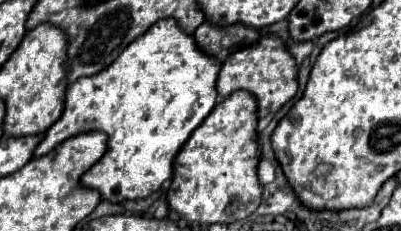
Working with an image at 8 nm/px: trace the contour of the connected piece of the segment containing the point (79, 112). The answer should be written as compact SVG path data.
M172 18L156 22L150 30L146 30L146 34L142 34L142 38L130 42L130 46L126 46L126 50L106 70L102 70L102 74L78 78L78 82L68 88L64 114L46 130L44 140L36 148L36 156L44 156L70 136L102 130L108 134L108 152L82 176L82 182L88 188L96 188L102 198L110 202L148 198L172 176L176 154L216 106L218 92L214 90L214 82L220 66L222 64L214 62L214 58L206 58L206 54L194 46L194 36L182 34L182 30L174 26Z

